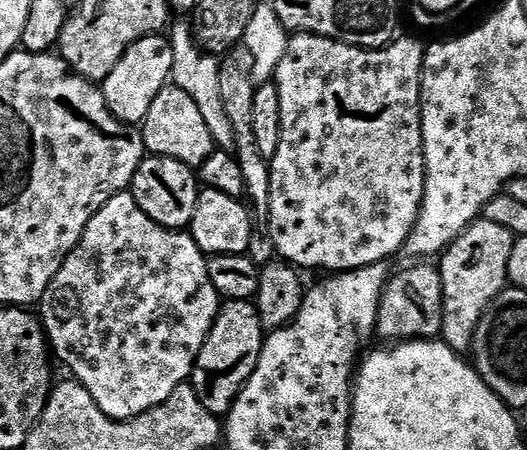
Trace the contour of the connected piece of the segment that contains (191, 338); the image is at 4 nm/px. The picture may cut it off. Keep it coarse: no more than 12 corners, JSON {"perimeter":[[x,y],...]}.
{"perimeter":[[120,192],[38,305],[111,420],[191,381],[222,303]]}

